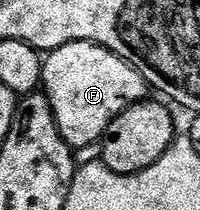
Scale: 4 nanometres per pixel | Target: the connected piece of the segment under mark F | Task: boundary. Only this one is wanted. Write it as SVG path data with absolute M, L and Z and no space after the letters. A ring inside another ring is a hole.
M72 41L52 50L41 66L40 88L49 100L63 139L72 150L100 142L109 124L120 113L147 97L143 75L119 59L119 55L92 41Z

